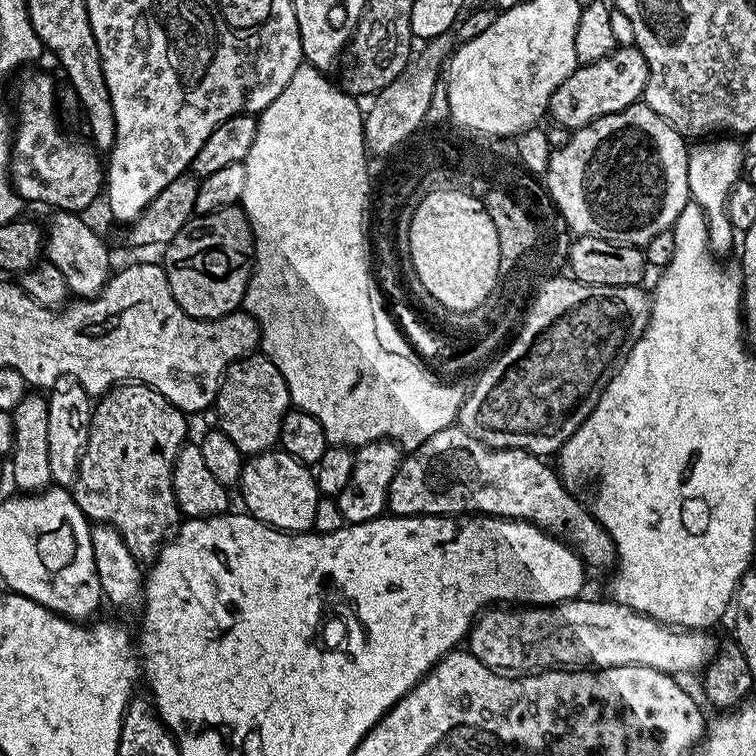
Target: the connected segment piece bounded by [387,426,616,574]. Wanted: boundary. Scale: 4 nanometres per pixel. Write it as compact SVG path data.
M459 426L443 428L438 434L430 434L426 442L411 449L401 459L398 474L390 482L387 511L393 516L458 516L479 514L481 516L502 516L505 520L526 520L537 524L544 532L564 541L584 562L585 569L611 573L616 566L616 547L614 538L587 507L584 508L568 493L569 485L562 479L559 471L552 468L533 452L517 448L487 448L478 438L466 434Z

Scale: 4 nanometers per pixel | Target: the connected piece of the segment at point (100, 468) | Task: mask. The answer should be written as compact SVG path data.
M143 382L118 384L95 401L90 434L84 453L80 455L80 469L70 491L89 521L108 524L122 534L126 550L130 550L138 562L155 560L158 549L177 527L178 509L172 485L172 467L189 439L188 420L189 417L178 406Z

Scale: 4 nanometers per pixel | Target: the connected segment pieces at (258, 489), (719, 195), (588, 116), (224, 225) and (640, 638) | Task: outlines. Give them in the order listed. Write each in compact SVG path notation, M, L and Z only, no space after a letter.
M283 450L260 452L244 465L238 485L240 496L244 499L247 515L261 520L271 528L282 532L303 534L312 528L314 506L318 506L321 495L312 477L312 468Z
M712 138L700 142L688 153L688 194L702 209L708 219L708 244L713 253L728 252L732 248L734 229L726 214L726 202L730 190L741 179L742 169L746 164L746 152L743 147L735 144L732 138Z
M618 46L598 62L579 65L566 78L566 82L554 90L548 103L548 112L562 127L575 130L637 103L643 97L647 81L648 63L639 48Z
M243 207L223 208L220 211L212 212L210 215L193 217L188 220L186 226L174 236L170 243L165 245L163 252L162 263L167 272L167 281L170 282L172 297L178 302L178 306L182 307L182 310L186 314L190 314L195 320L213 320L214 318L224 317L226 314L237 311L243 305L244 293L248 291L248 280L252 276L256 258L256 239L252 237L252 228L248 224L248 217L244 215Z
M611 598L605 600L564 600L555 606L493 606L481 611L480 615L472 621L472 627L468 629L466 637L467 651L472 653L478 662L482 662L487 668L495 668L497 672L505 674L531 674L541 670L595 670L598 668L613 668L614 666L650 666L659 672L666 672L669 676L683 677L683 672L703 673L704 669L712 663L712 657L716 655L717 641L708 637L709 633L704 630L681 630L671 624L662 624L659 620L643 616L641 612L635 612L627 604L618 604Z

